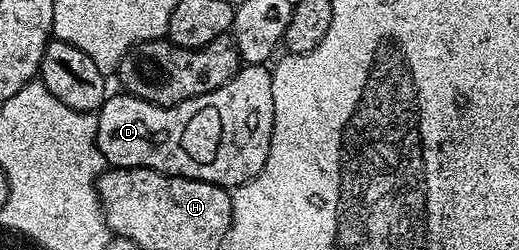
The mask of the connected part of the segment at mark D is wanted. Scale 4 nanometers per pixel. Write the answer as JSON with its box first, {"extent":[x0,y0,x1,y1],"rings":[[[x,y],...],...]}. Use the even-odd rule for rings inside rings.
{"extent":[95,64,273,190],"rings":[[[243,64],[236,76],[225,86],[213,90],[209,94],[195,96],[191,100],[186,100],[180,104],[170,104],[163,108],[160,104],[150,104],[136,96],[126,94],[108,95],[107,101],[99,107],[97,113],[97,130],[95,131],[95,141],[101,150],[101,154],[106,158],[111,168],[152,168],[158,172],[164,172],[166,176],[184,176],[190,180],[200,180],[210,184],[219,184],[222,188],[234,190],[245,182],[257,178],[269,158],[269,146],[271,145],[271,131],[273,130],[273,82],[271,81],[271,68],[261,64]]]}

